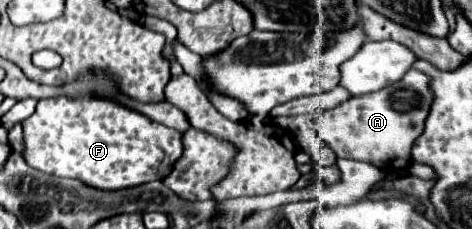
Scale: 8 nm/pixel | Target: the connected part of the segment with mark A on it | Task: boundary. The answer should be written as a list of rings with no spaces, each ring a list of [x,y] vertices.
[[[410,69],[398,83],[392,83],[382,91],[358,95],[342,103],[342,107],[314,115],[312,129],[338,157],[366,161],[382,171],[396,171],[410,165],[412,143],[424,131],[432,101],[430,77],[418,69]]]

